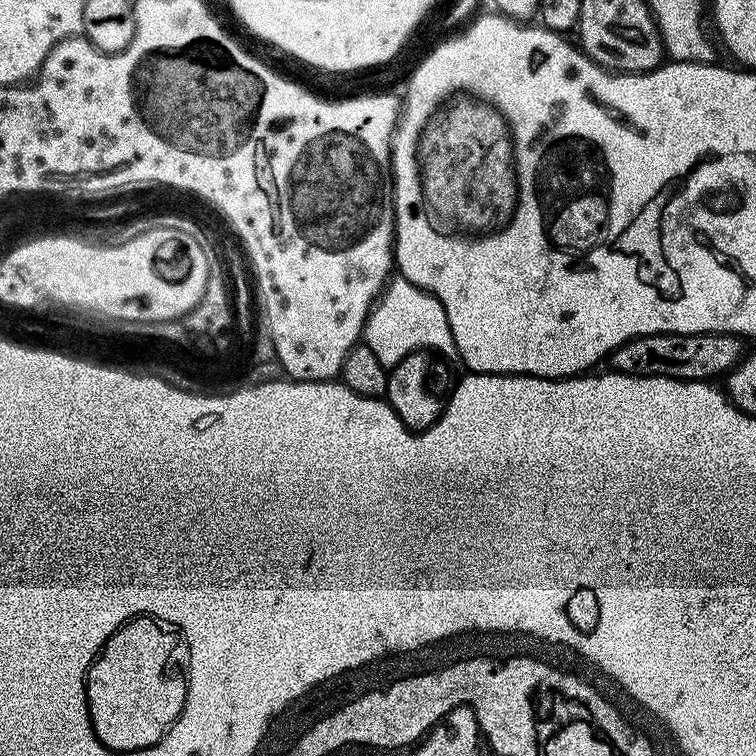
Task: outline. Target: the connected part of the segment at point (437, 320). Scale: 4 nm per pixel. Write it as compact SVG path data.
M403 278L389 279L364 323L362 340L365 345L368 343L373 358L384 370L391 370L407 355L415 352L429 352L448 362L460 359L458 346L454 346L450 322L446 322L446 310L442 302Z

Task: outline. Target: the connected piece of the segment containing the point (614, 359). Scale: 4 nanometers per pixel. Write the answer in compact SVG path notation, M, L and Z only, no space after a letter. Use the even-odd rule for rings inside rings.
M650 334L639 336L637 340L626 342L610 357L611 367L622 374L635 376L661 376L679 380L702 380L716 382L728 373L746 355L745 337L734 334Z

